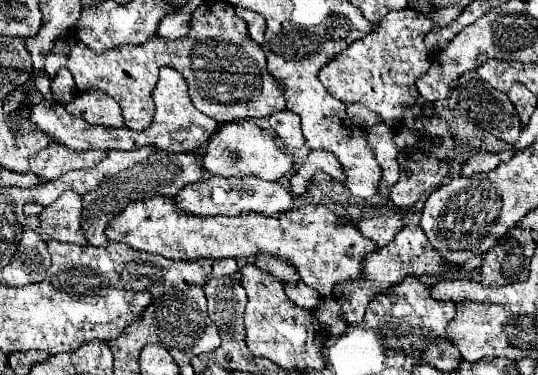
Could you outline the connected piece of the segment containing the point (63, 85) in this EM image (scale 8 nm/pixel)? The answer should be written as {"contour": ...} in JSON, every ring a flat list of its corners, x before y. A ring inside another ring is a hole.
{"contour":[[61,69,55,77,55,81,51,83,51,93,55,97,55,101,59,101,61,105,67,105,73,101,77,89,75,89,75,83,73,83,73,77,67,69]]}

